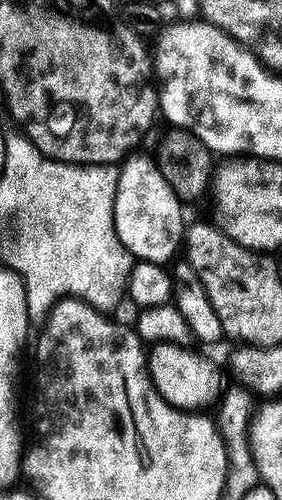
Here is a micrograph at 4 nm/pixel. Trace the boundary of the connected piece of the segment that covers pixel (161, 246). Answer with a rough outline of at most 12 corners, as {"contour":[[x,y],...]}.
{"contour":[[157,161],[121,163],[114,227],[137,261],[184,242],[184,203]]}

